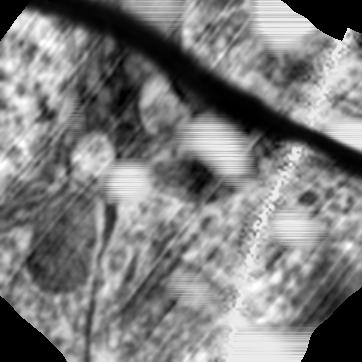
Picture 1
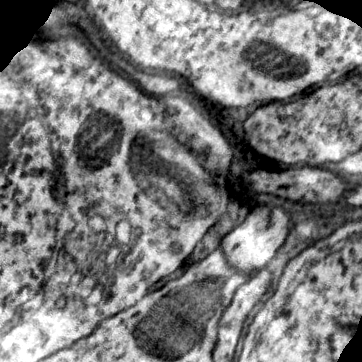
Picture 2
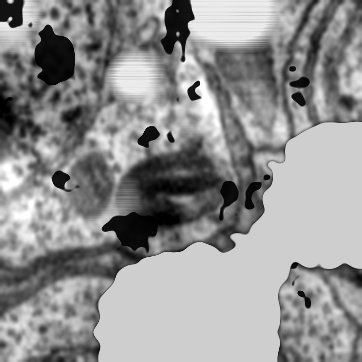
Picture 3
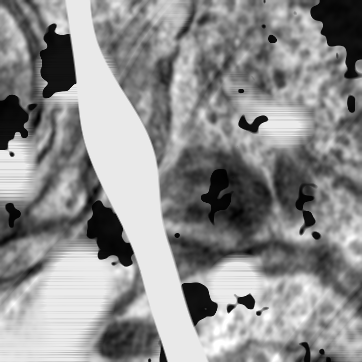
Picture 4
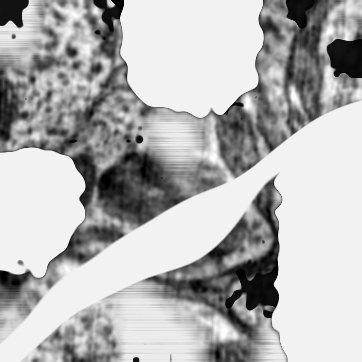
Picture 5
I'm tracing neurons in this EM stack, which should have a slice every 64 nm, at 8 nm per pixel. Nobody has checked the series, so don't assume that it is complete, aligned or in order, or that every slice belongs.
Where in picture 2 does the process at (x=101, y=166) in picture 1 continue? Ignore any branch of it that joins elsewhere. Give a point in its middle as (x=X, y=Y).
(x=250, y=246)

